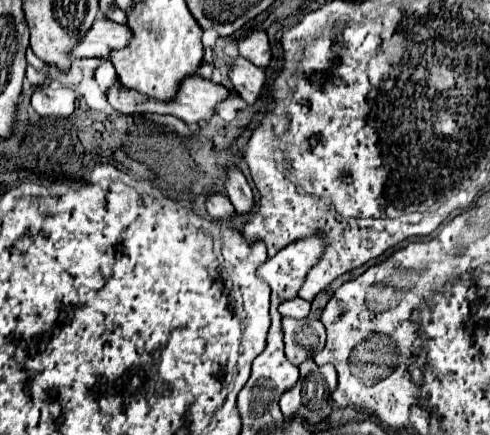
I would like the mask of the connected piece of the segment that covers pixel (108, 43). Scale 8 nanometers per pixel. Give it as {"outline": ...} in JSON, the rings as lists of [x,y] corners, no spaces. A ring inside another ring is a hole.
{"outline":[[[97,16],[93,22],[93,28],[83,36],[83,40],[73,46],[71,56],[73,58],[103,58],[111,50],[125,48],[131,40],[131,30],[125,24],[113,24],[111,20],[105,20]]]}

